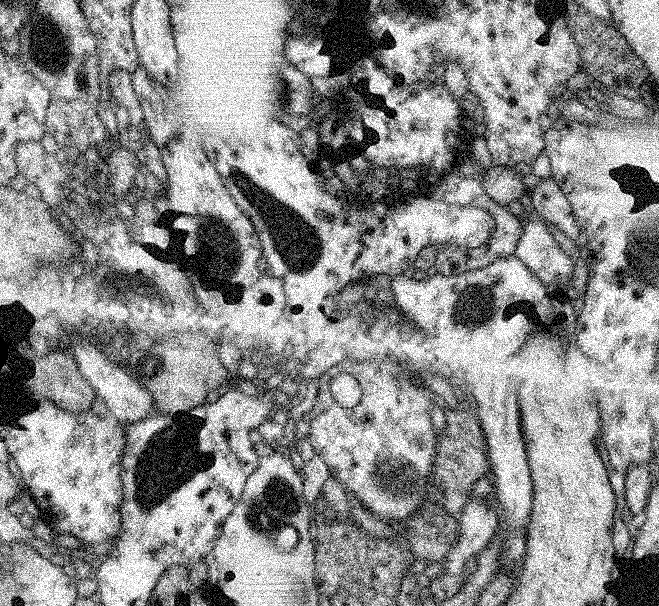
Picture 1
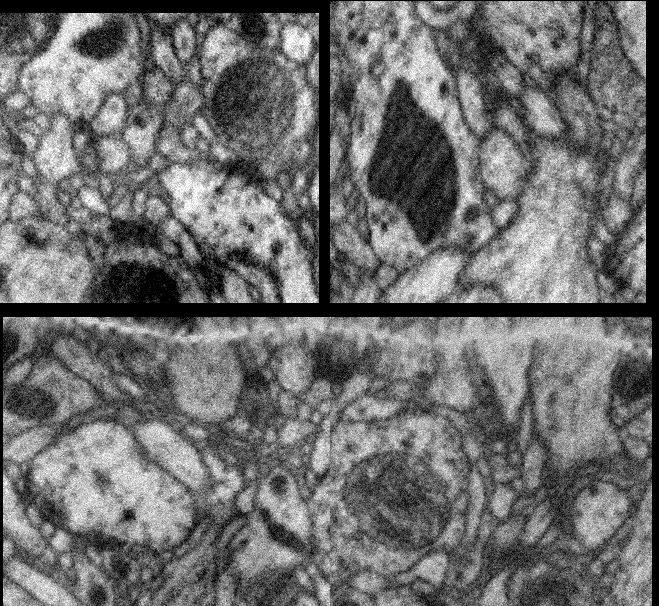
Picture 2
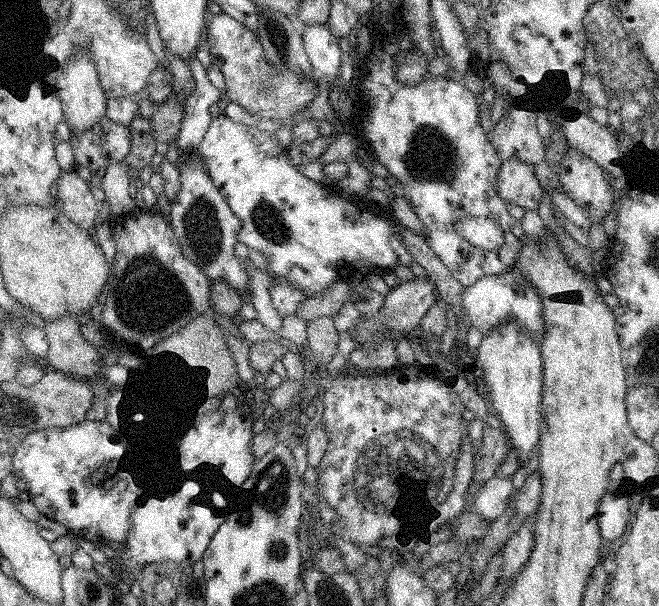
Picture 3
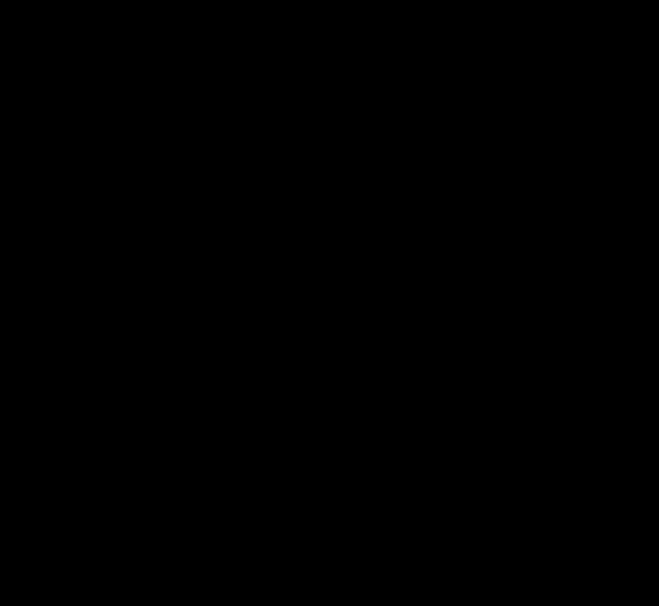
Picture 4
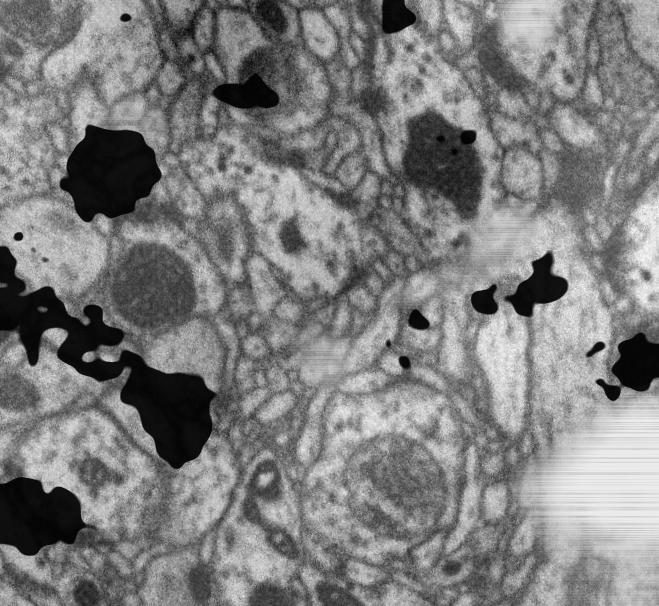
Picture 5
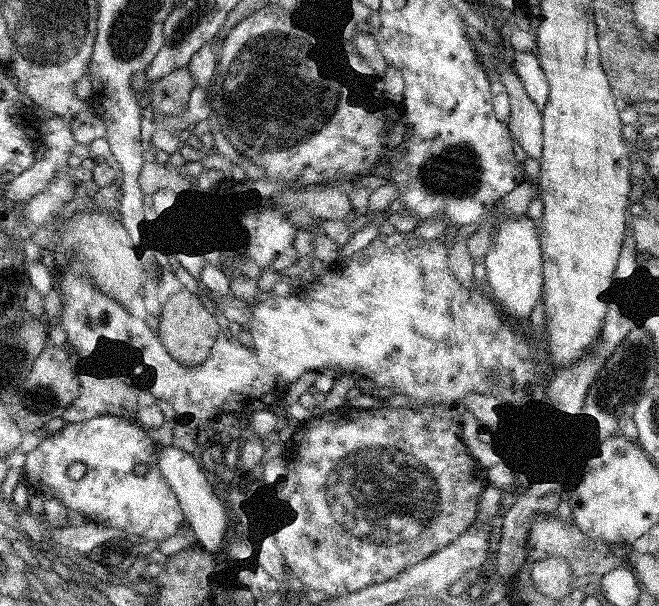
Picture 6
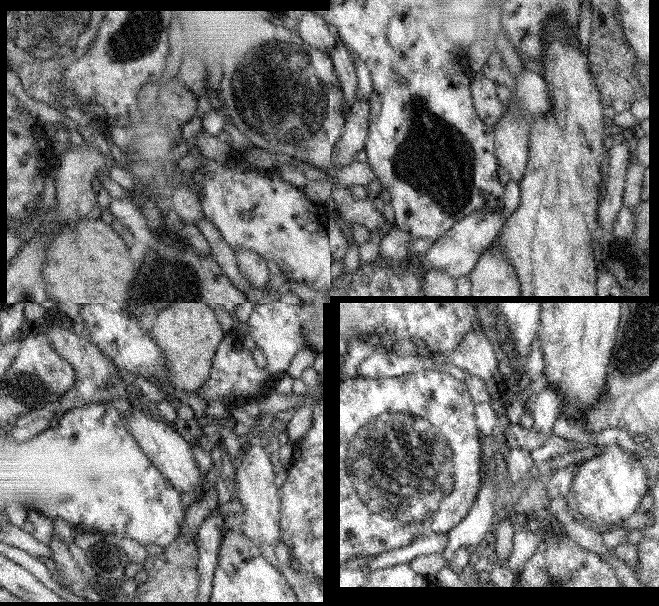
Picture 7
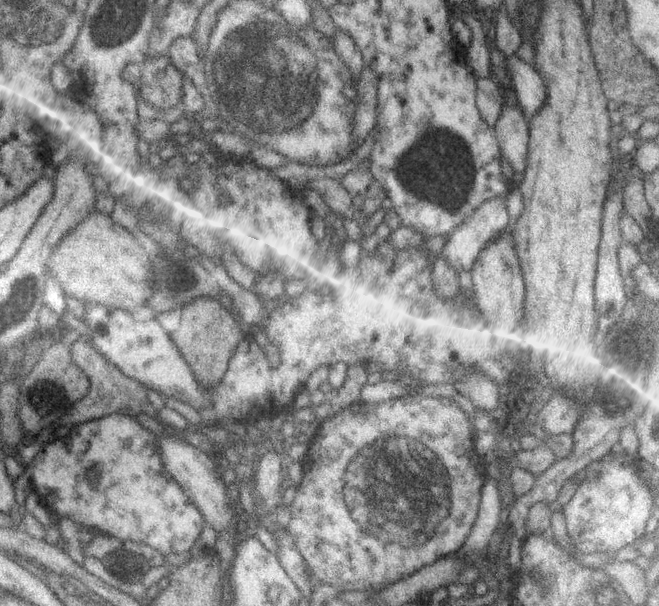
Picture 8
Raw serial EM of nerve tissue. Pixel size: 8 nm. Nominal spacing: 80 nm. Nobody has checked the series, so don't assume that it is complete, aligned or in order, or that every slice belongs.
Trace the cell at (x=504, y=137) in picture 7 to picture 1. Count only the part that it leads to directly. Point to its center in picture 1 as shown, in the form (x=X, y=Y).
(x=502, y=184)

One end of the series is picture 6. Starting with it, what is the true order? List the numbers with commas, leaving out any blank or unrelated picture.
6, 8, 7, 2, 5, 3, 1

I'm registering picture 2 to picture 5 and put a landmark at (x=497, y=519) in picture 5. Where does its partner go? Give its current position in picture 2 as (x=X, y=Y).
(x=499, y=526)

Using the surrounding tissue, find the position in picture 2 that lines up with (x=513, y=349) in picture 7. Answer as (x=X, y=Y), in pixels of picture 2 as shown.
(x=501, y=386)

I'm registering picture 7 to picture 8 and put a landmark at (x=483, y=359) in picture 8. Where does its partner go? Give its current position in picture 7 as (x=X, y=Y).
(x=484, y=336)

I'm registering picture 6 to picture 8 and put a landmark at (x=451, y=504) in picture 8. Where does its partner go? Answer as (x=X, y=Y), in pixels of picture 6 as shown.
(x=441, y=506)

